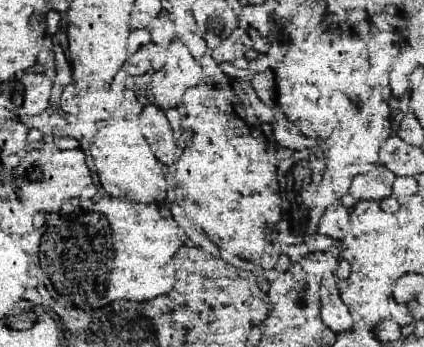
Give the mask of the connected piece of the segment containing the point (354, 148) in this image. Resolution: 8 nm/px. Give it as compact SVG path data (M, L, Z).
M376 31L376 47L378 57L368 57L368 75L374 79L370 97L358 105L350 103L350 111L342 117L340 125L330 133L324 145L294 151L288 159L276 163L276 193L282 203L276 233L284 247L306 243L316 235L320 215L324 215L330 205L338 203L342 195L348 193L350 183L356 175L368 173L378 163L378 151L393 133L393 129L388 128L391 112L386 107L390 99L390 91L386 85L388 75L382 71L382 65L388 61L388 55L392 59L394 47L392 43L388 43L388 35L384 31Z

